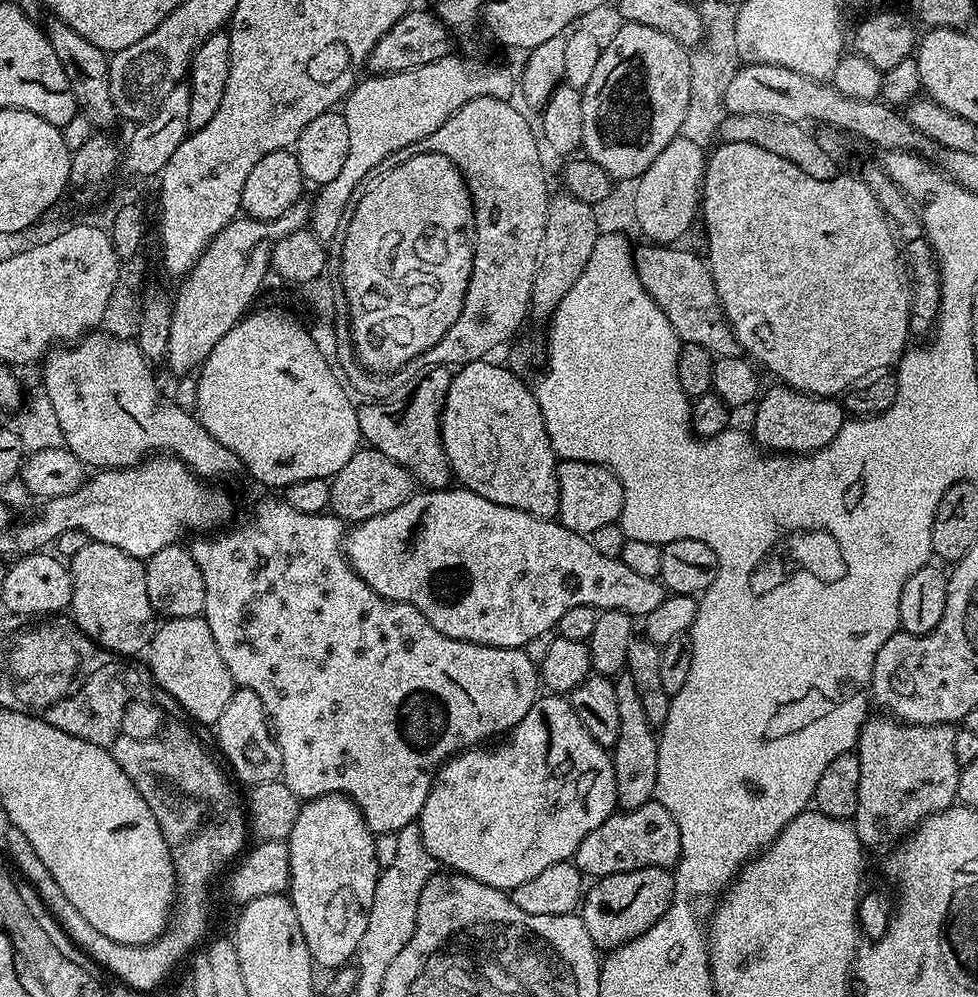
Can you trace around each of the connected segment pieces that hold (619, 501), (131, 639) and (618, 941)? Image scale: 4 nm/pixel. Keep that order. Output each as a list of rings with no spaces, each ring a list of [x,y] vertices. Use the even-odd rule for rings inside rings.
[[[560,460],[556,465],[556,477],[558,478],[558,523],[566,526],[566,530],[574,530],[579,536],[591,537],[594,530],[599,530],[607,524],[615,524],[620,520],[624,495],[618,478],[609,468],[594,462]]]
[[[91,541],[70,558],[72,573],[71,619],[94,641],[121,658],[143,653],[158,627],[158,617],[146,594],[145,561],[135,560],[118,546]]]
[[[643,868],[599,877],[582,897],[582,915],[590,938],[600,950],[615,950],[638,938],[666,914],[676,891],[676,877],[667,868]]]

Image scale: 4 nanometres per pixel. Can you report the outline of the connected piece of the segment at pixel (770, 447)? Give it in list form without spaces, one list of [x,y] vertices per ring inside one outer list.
[[[787,386],[765,387],[755,401],[751,435],[761,449],[772,454],[807,454],[817,452],[834,442],[834,434],[842,430],[846,413],[839,399],[826,396],[807,396]]]

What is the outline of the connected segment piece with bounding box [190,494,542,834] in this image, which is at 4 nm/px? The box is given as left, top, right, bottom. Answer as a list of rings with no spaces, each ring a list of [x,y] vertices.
[[[268,494],[265,500],[257,502],[252,517],[245,524],[217,531],[207,538],[193,539],[196,541],[190,544],[192,557],[194,562],[198,562],[198,570],[202,570],[202,582],[206,586],[202,615],[210,626],[210,634],[214,634],[214,642],[218,642],[218,654],[222,654],[222,662],[226,662],[226,670],[230,670],[233,685],[254,690],[254,694],[262,698],[264,714],[274,729],[276,744],[282,754],[280,770],[284,784],[290,786],[290,790],[304,802],[317,800],[320,796],[347,796],[358,805],[373,834],[401,832],[407,824],[419,821],[422,806],[426,806],[432,783],[436,781],[437,771],[445,760],[452,759],[458,752],[483,745],[483,740],[499,732],[511,733],[512,728],[526,718],[542,688],[538,664],[528,657],[524,648],[495,648],[446,638],[434,630],[434,626],[430,626],[430,622],[426,622],[414,606],[398,604],[395,600],[379,596],[373,588],[366,586],[366,582],[362,582],[348,563],[344,554],[345,521],[331,514],[301,514],[283,498],[276,497],[275,500],[272,496],[275,495]]]

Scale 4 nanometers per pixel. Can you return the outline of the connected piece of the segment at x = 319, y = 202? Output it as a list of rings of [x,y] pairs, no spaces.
[[[449,54],[438,58],[438,62],[430,62],[426,66],[418,66],[417,68],[411,68],[410,70],[402,70],[401,72],[390,72],[387,74],[372,74],[367,78],[369,80],[361,79],[357,83],[356,87],[348,93],[346,99],[342,104],[342,115],[346,118],[346,130],[350,130],[350,154],[346,154],[346,162],[342,166],[342,170],[338,173],[338,178],[334,178],[334,182],[326,182],[325,184],[319,185],[318,191],[320,192],[316,196],[316,201],[313,199],[310,204],[310,229],[313,235],[317,239],[328,242],[332,235],[339,233],[342,228],[342,221],[346,216],[346,209],[349,207],[350,201],[353,199],[352,191],[360,184],[360,179],[363,178],[367,172],[376,172],[379,169],[382,158],[386,158],[394,150],[402,150],[402,146],[410,146],[414,142],[422,142],[422,138],[426,138],[430,134],[434,134],[434,130],[438,130],[438,126],[442,126],[442,122],[446,122],[452,117],[462,106],[466,106],[466,102],[470,102],[474,98],[482,98],[483,96],[489,96],[490,98],[498,98],[499,100],[511,101],[512,95],[515,97],[518,92],[518,80],[508,68],[503,68],[500,64],[487,64],[484,60],[463,60],[462,57],[456,56],[457,54]]]

